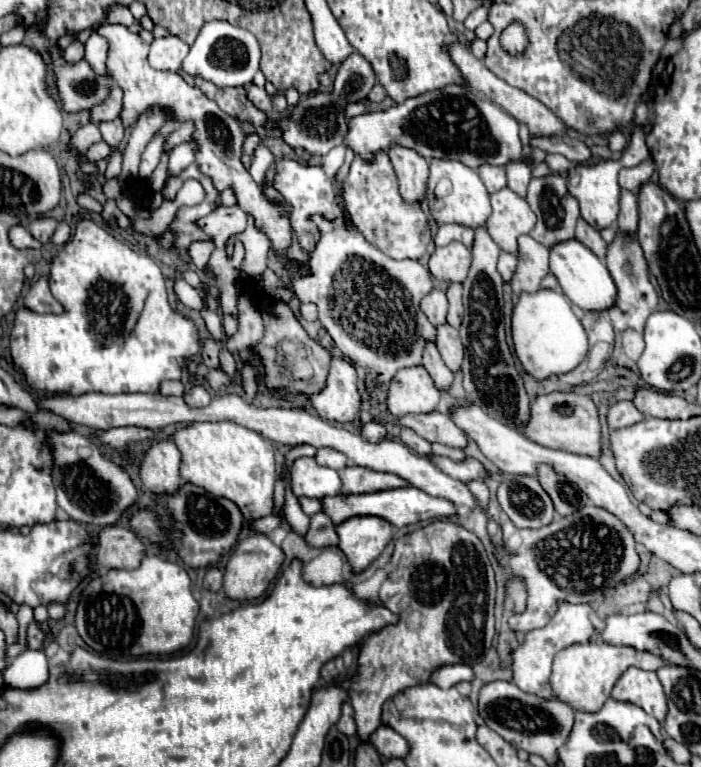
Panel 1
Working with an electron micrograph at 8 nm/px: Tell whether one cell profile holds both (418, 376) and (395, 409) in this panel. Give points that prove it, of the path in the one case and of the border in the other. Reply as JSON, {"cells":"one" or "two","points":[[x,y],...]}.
{"cells":"one","points":[[403,391]]}

